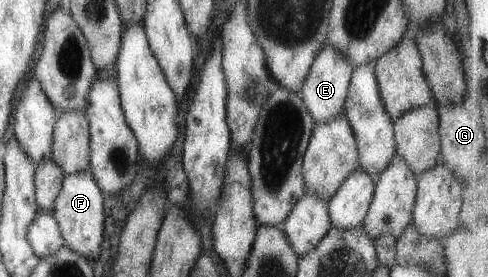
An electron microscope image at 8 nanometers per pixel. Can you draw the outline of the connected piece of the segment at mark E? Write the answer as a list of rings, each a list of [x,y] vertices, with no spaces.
[[[331,45],[323,46],[317,52],[317,58],[311,65],[301,89],[305,108],[313,116],[314,124],[325,124],[345,112],[345,101],[353,71],[353,64],[349,64],[349,60],[345,60],[345,56],[341,52],[337,52],[337,48],[333,48]]]

